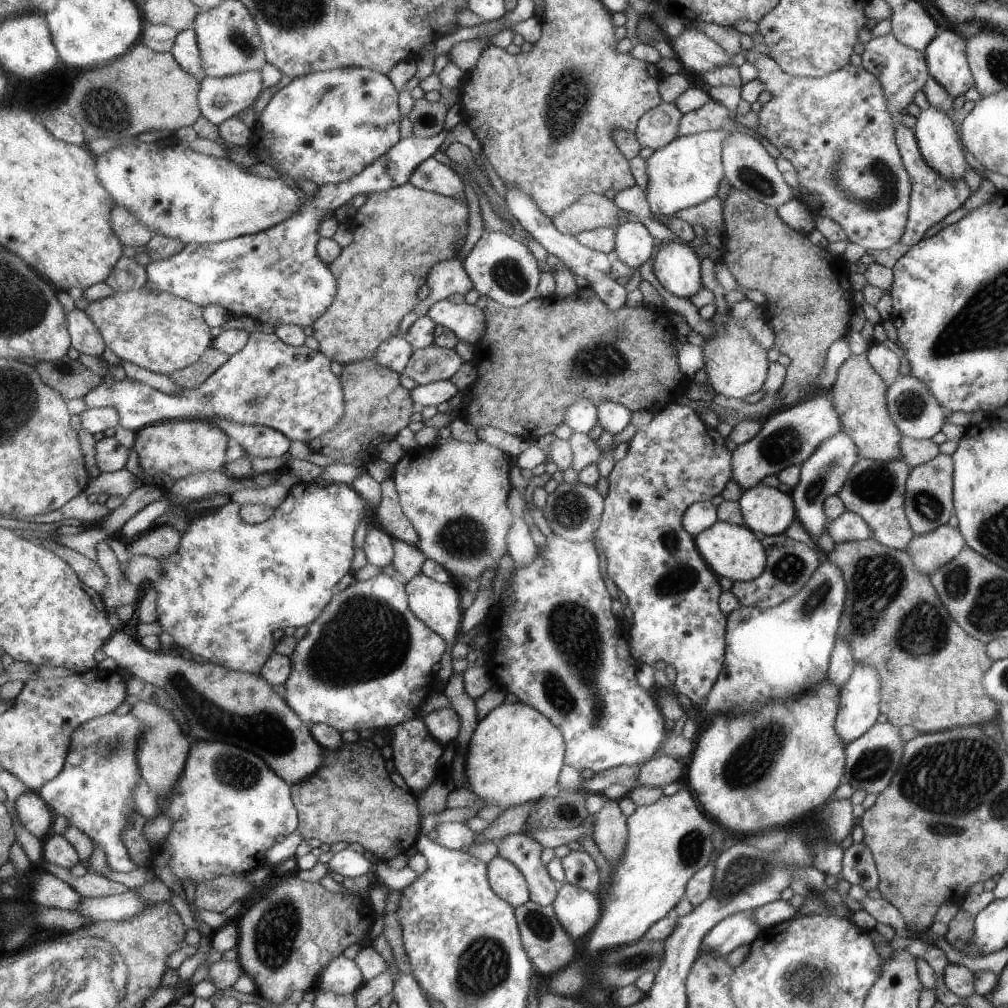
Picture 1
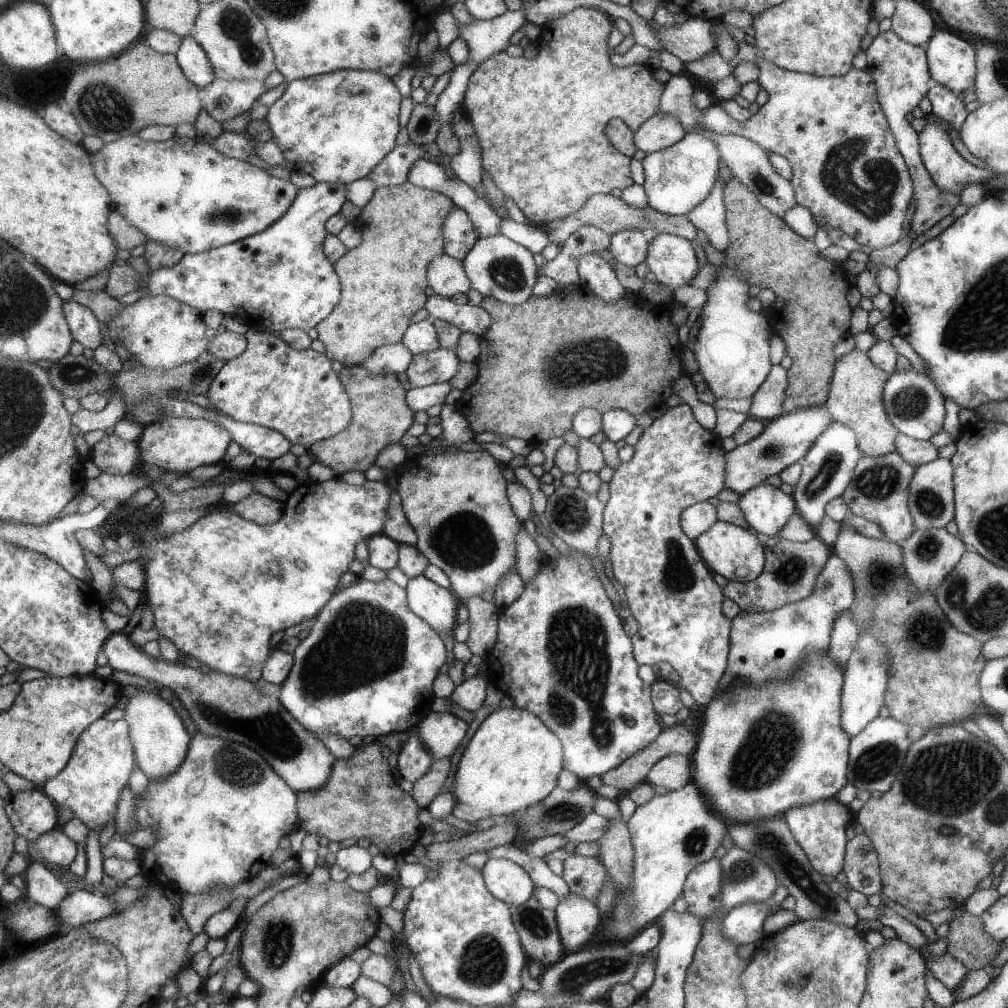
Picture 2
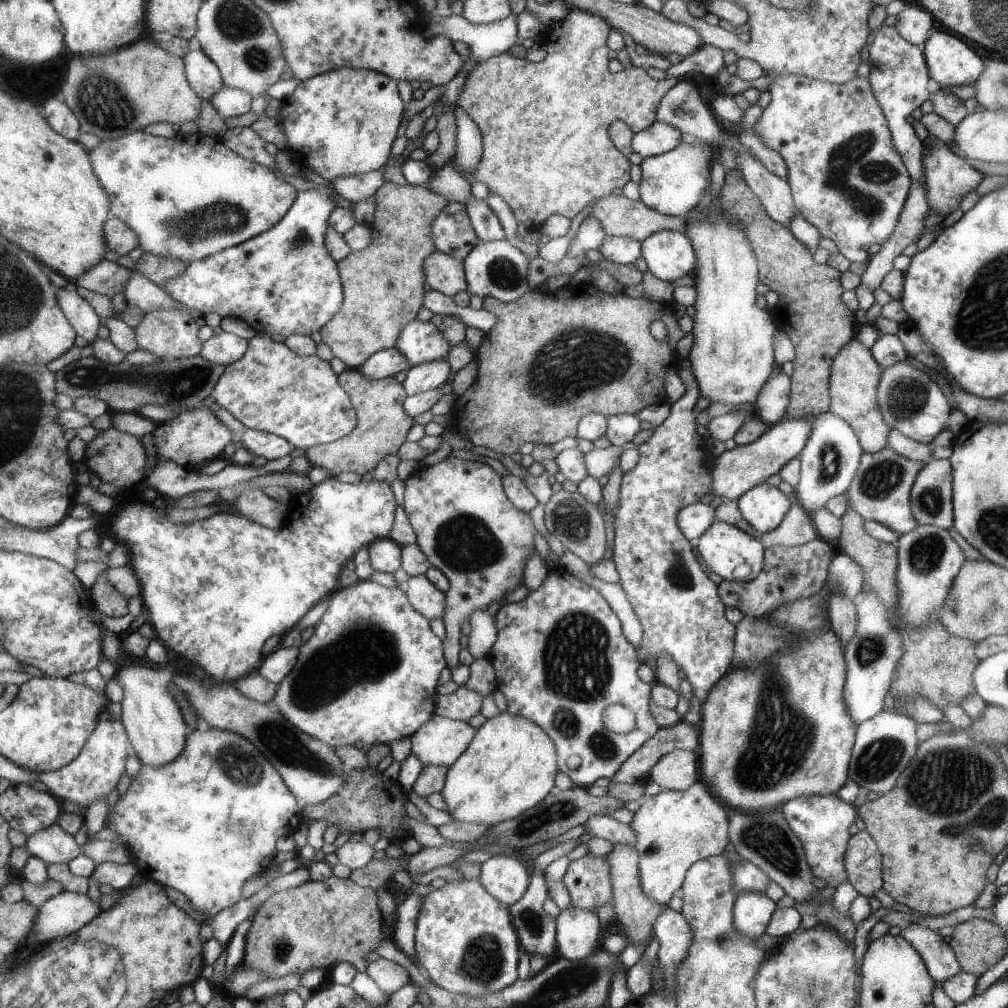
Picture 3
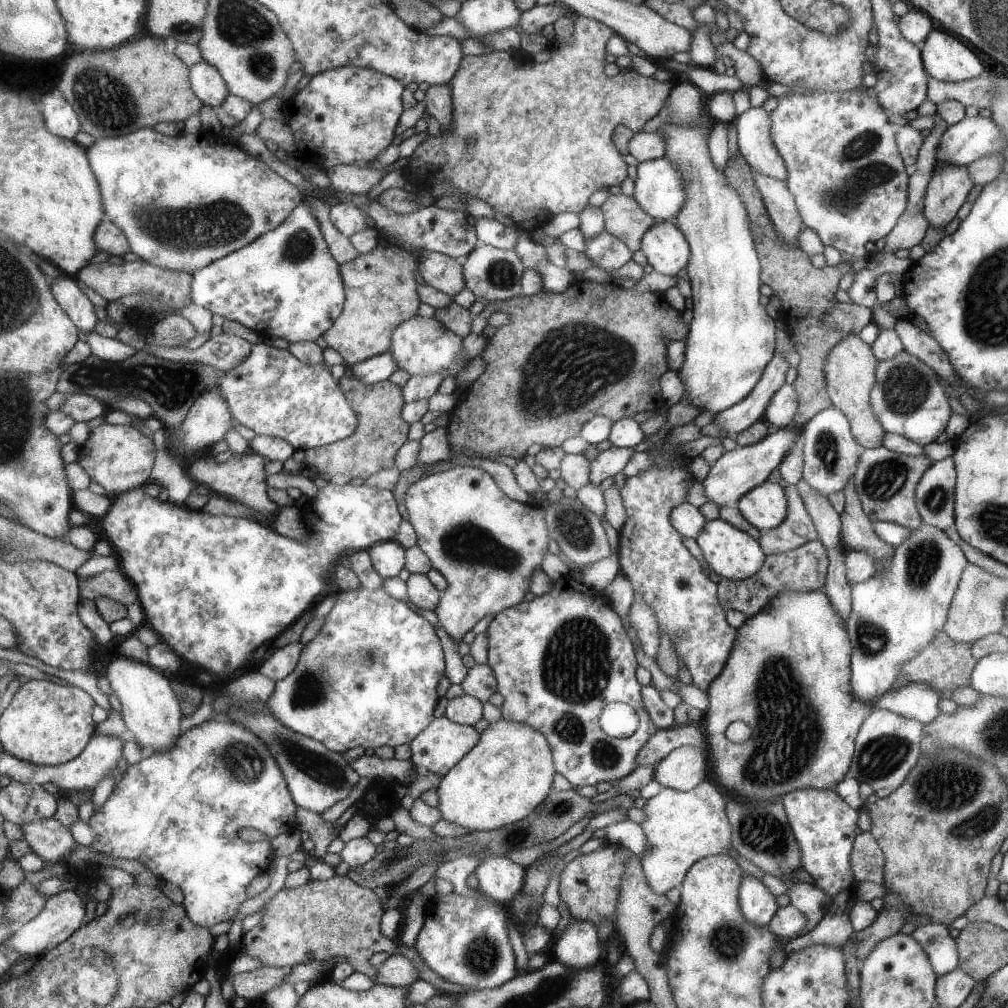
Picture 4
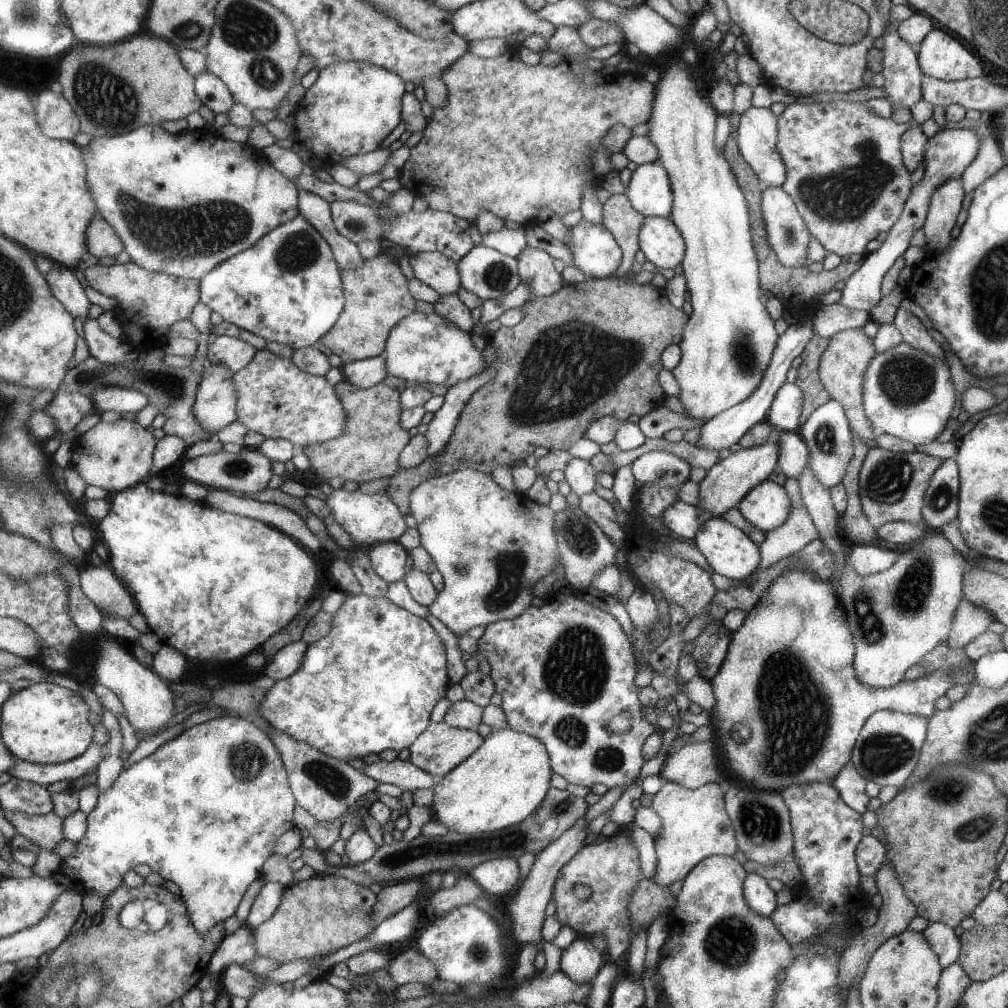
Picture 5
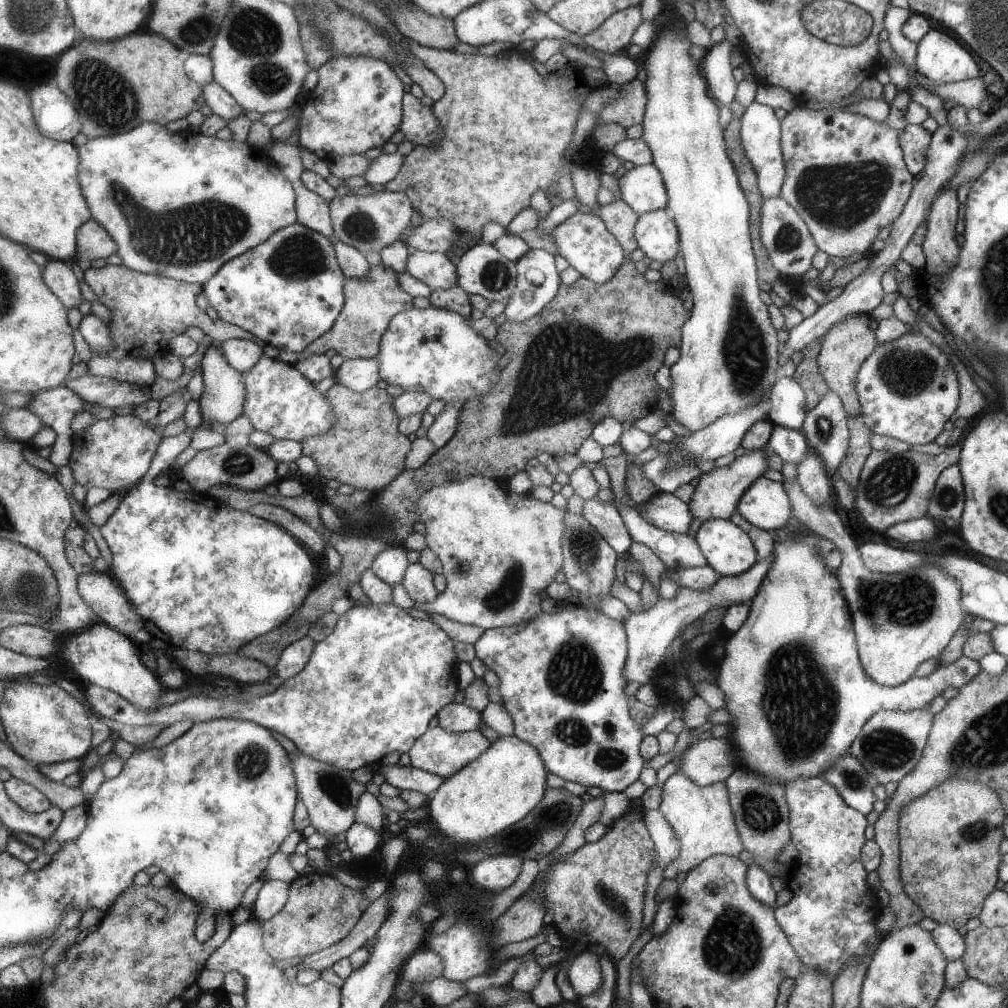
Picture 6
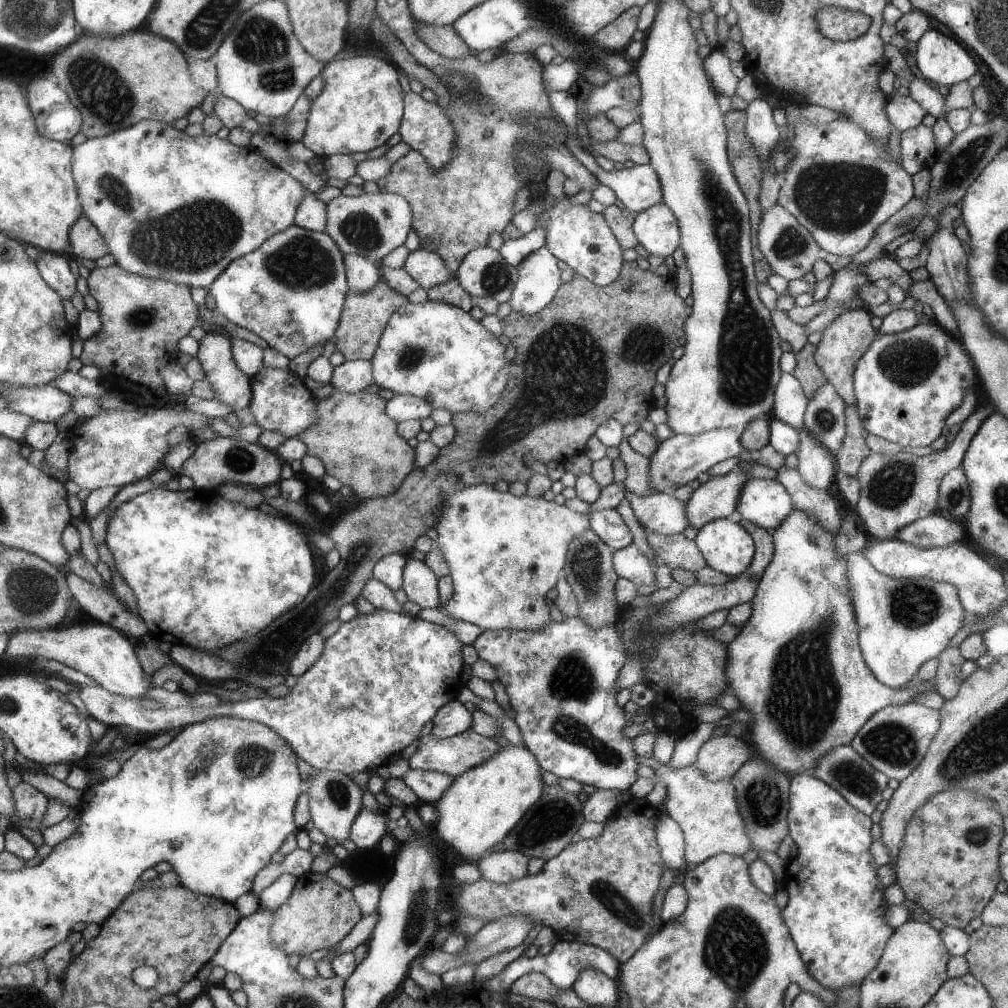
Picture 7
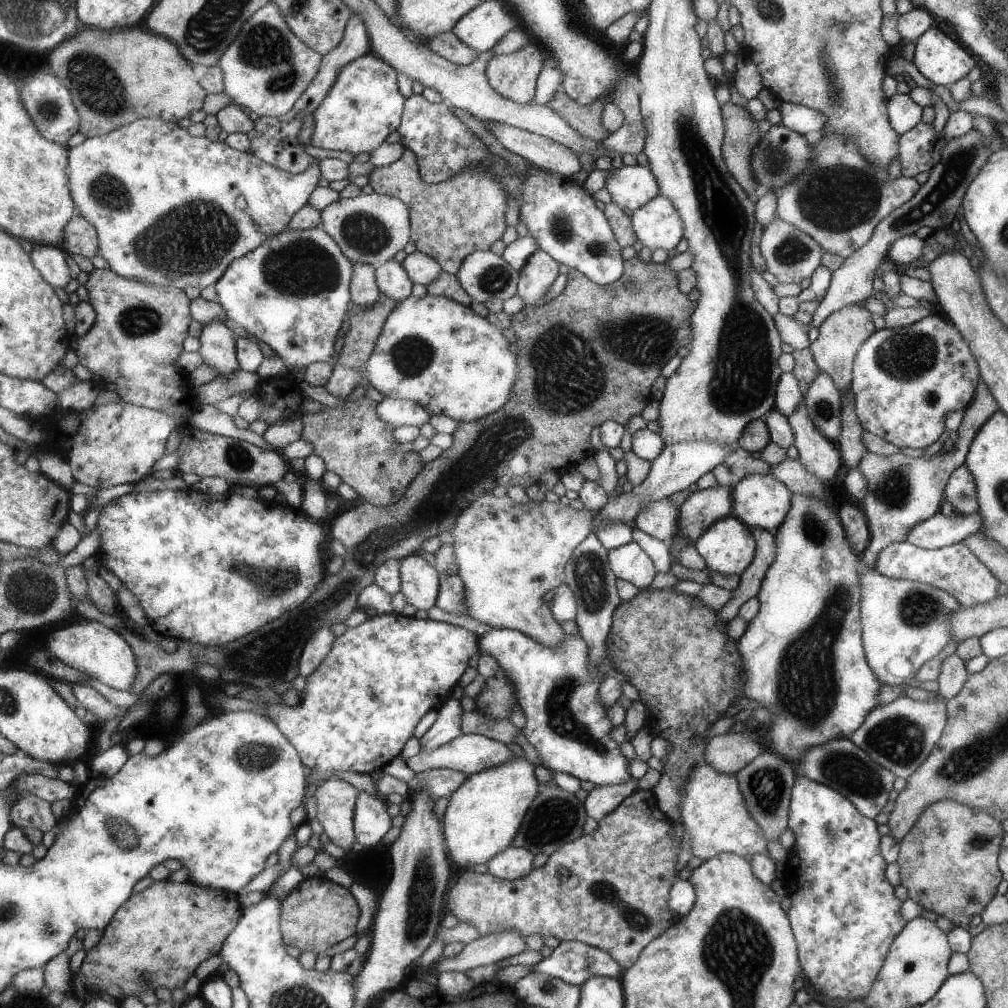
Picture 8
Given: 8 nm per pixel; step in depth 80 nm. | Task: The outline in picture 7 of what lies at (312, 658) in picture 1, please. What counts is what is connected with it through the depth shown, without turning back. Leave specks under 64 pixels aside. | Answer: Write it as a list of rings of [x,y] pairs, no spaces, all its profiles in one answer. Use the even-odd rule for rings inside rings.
[[[375,609],[373,612],[361,612],[352,621],[341,624],[339,630],[330,636],[325,643],[323,654],[317,659],[312,667],[303,673],[303,676],[297,678],[296,684],[289,688],[289,694],[283,698],[271,698],[268,696],[261,697],[258,699],[249,699],[246,701],[236,703],[224,703],[219,702],[217,706],[213,707],[199,707],[199,706],[182,706],[175,708],[168,708],[161,706],[158,709],[150,710],[143,708],[137,700],[128,699],[123,695],[118,695],[109,692],[103,687],[89,687],[80,686],[77,687],[79,697],[83,700],[87,712],[90,716],[95,717],[97,720],[104,722],[109,728],[121,725],[127,725],[131,729],[138,731],[140,734],[157,734],[163,731],[174,731],[176,729],[182,730],[187,725],[194,725],[201,721],[206,721],[210,718],[215,717],[233,717],[249,719],[255,722],[265,723],[267,726],[273,727],[289,744],[296,750],[298,756],[315,769],[324,771],[325,769],[330,771],[339,771],[343,774],[353,774],[353,772],[372,772],[378,771],[383,766],[389,764],[392,758],[400,753],[401,750],[405,750],[413,740],[417,740],[419,734],[421,734],[421,728],[427,720],[432,718],[445,706],[450,703],[453,699],[456,699],[461,692],[461,688],[464,687],[462,683],[463,668],[465,668],[466,662],[463,662],[463,644],[461,639],[446,626],[442,624],[427,622],[421,620],[419,617],[407,616],[407,614],[400,614],[399,612],[388,611],[387,609]]]

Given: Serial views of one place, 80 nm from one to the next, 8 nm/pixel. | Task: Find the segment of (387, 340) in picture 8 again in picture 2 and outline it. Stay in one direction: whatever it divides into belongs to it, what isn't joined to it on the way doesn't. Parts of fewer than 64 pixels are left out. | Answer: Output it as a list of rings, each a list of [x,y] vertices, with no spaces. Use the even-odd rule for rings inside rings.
[[[431,317],[418,323],[411,323],[403,337],[402,343],[414,355],[430,353],[443,348],[435,321]]]

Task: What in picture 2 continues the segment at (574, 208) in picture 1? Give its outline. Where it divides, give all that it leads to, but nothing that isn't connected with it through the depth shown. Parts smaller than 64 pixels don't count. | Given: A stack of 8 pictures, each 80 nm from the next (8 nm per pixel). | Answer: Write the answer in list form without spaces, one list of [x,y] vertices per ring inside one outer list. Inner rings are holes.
[[[597,193],[589,197],[579,210],[573,212],[571,216],[564,217],[559,230],[557,230],[557,242],[565,242],[571,234],[583,225],[591,225],[606,232],[609,236],[624,231],[625,229],[635,229],[647,232],[649,235],[655,233],[669,233],[678,237],[686,238],[689,242],[695,240],[695,229],[692,222],[685,215],[666,215],[651,207],[635,208],[625,204],[619,197],[607,194]]]

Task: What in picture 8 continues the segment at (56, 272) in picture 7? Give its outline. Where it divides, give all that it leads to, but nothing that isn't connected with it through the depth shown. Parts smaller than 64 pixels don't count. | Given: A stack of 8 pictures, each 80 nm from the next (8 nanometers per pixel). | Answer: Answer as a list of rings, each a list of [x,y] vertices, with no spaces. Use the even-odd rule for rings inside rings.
[[[37,243],[30,252],[33,262],[45,280],[54,288],[63,288],[71,280],[67,252],[59,245]]]

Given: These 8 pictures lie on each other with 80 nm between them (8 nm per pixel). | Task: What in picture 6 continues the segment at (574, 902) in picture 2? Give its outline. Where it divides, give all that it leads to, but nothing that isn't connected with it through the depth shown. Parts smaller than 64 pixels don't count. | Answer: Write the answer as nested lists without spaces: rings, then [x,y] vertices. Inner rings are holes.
[[[581,948],[579,954],[575,954],[571,958],[572,965],[569,967],[569,978],[576,998],[589,996],[589,994],[599,990],[601,974],[599,974],[597,957],[592,950]]]

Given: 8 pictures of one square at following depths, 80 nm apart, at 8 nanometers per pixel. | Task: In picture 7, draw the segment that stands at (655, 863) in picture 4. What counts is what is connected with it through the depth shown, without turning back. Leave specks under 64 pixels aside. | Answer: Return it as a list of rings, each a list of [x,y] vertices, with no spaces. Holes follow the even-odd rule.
[[[658,764],[654,768],[657,782],[664,785],[666,795],[663,800],[665,814],[680,827],[684,836],[684,861],[698,865],[717,853],[739,855],[752,850],[746,824],[738,810],[736,791],[729,779],[710,781],[696,769],[688,765],[680,769],[671,769]]]

